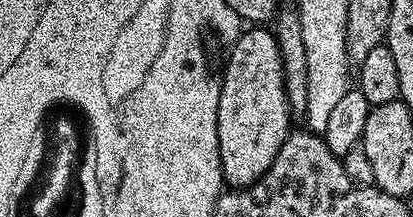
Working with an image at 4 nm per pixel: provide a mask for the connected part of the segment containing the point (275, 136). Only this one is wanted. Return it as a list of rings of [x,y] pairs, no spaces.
[[[266,25],[247,26],[232,46],[226,59],[226,72],[220,75],[216,133],[220,141],[222,178],[231,188],[241,189],[255,183],[268,165],[276,161],[276,153],[292,127],[292,112],[286,100],[282,58],[273,30]]]

